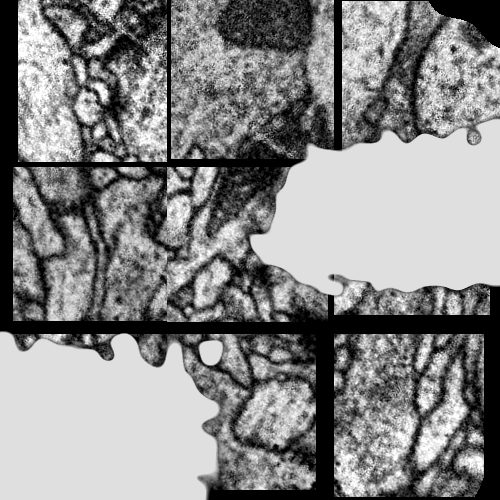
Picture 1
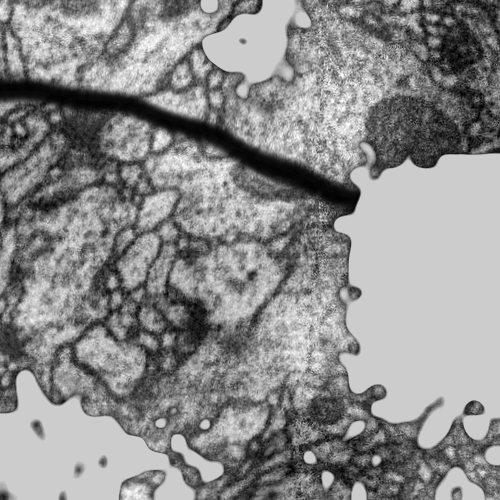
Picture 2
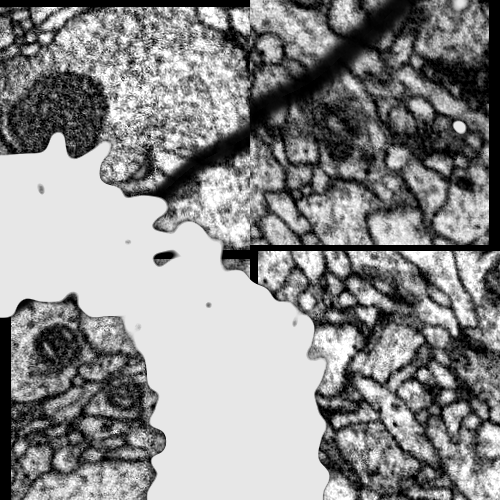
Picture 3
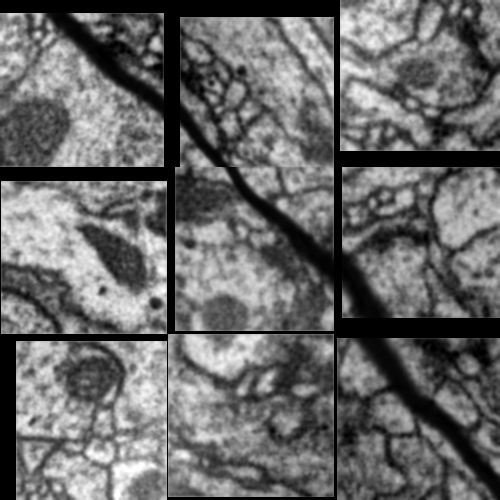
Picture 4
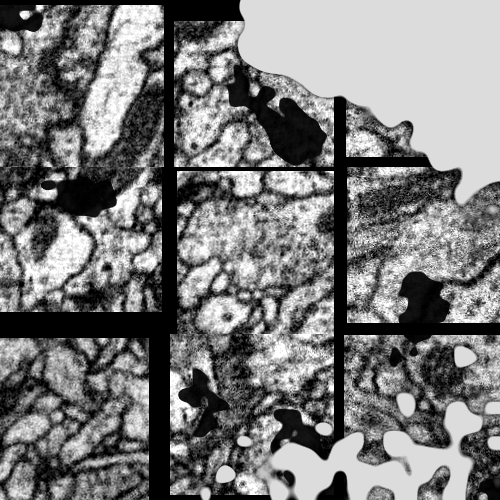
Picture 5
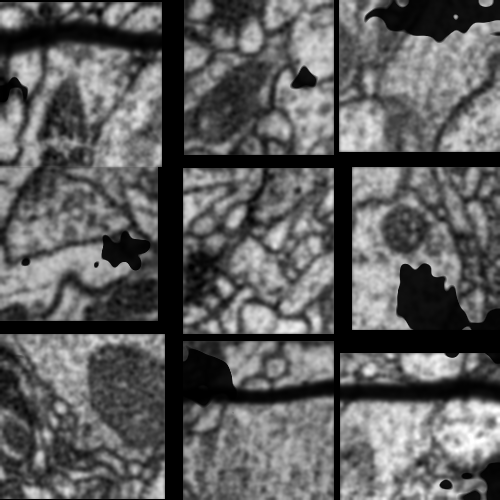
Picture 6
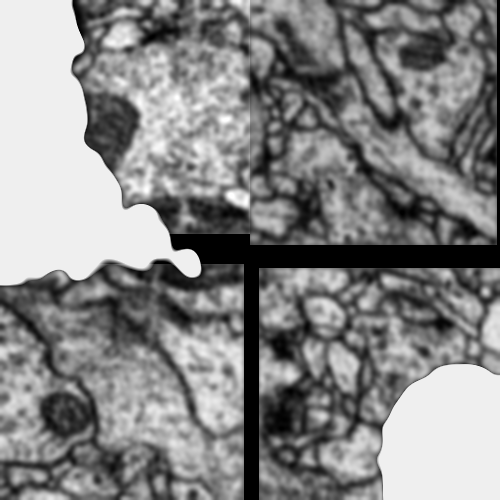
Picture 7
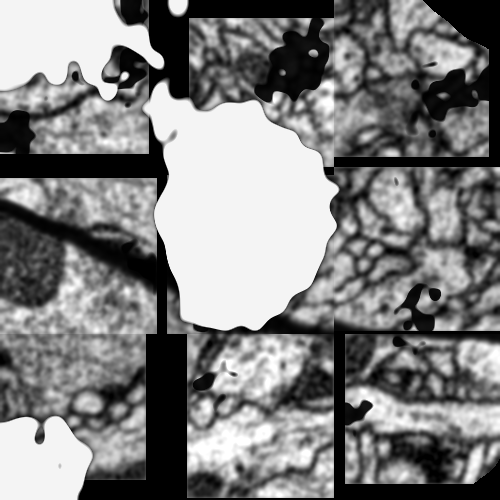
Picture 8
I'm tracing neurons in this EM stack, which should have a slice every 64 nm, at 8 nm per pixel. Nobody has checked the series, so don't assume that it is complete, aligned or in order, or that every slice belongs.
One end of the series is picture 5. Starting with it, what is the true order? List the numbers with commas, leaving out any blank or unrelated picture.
5, 6, 3, 8, 2, 7, 1, 4

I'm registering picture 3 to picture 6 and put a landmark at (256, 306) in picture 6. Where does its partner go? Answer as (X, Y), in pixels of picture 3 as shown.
(355, 344)

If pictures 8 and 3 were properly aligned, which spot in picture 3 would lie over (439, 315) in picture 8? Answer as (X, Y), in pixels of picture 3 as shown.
(427, 272)

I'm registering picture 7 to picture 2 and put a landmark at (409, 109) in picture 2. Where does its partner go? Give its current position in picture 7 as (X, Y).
(101, 101)

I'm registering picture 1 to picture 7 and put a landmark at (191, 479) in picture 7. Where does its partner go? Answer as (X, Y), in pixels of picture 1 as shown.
(410, 303)

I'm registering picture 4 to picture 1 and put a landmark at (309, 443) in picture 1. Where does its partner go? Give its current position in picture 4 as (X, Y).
(378, 404)

